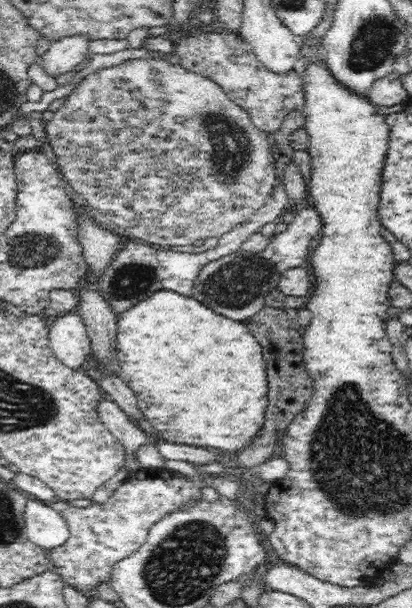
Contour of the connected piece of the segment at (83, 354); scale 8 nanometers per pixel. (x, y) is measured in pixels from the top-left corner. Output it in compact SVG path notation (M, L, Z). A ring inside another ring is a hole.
M77 311L56 316L49 327L49 347L69 368L76 370L91 357L90 338Z

